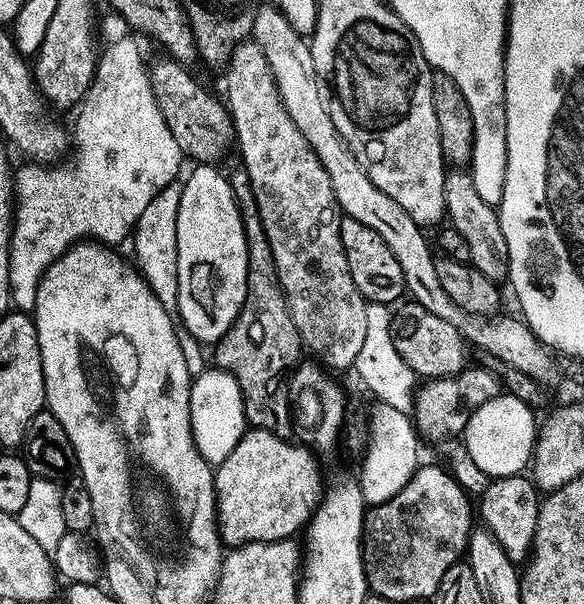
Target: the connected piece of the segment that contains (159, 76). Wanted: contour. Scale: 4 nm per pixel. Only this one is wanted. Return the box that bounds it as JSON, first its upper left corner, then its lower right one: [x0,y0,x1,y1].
[150,58,234,164]

